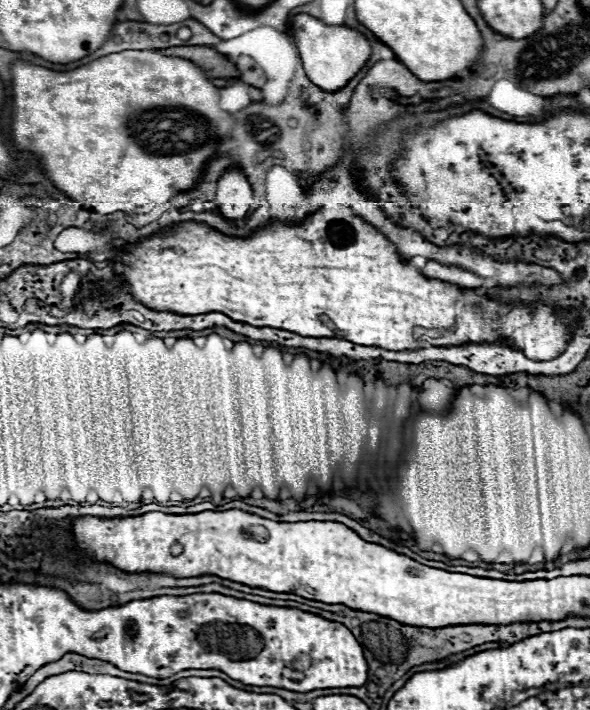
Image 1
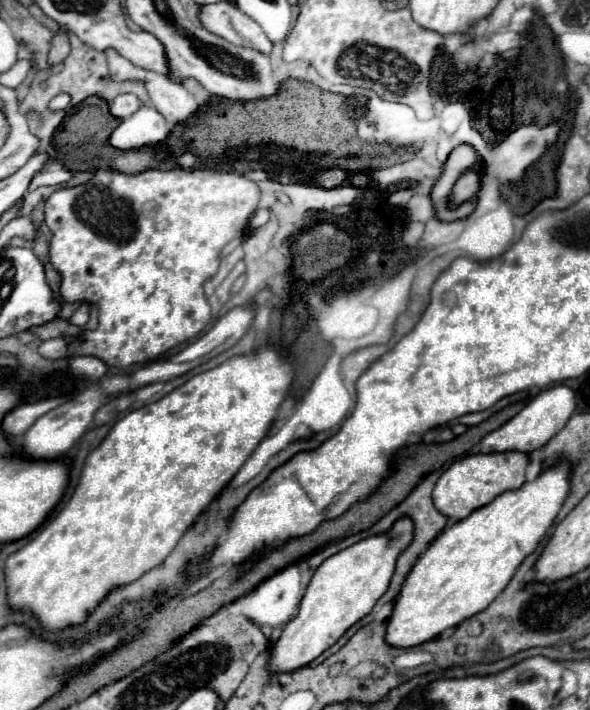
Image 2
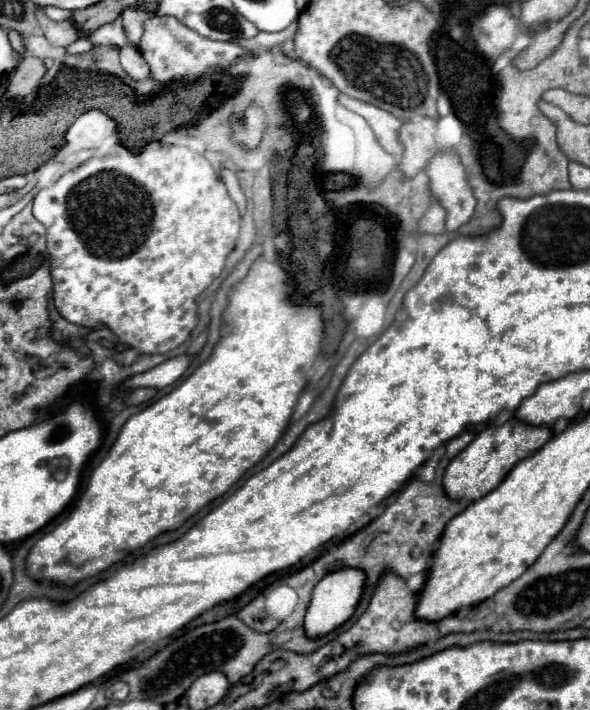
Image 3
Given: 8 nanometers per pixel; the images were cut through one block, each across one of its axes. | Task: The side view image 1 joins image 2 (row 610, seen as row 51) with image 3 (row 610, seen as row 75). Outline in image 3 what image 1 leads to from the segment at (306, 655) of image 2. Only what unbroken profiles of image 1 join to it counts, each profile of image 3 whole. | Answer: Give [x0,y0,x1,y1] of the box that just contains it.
[304,568,366,638]

